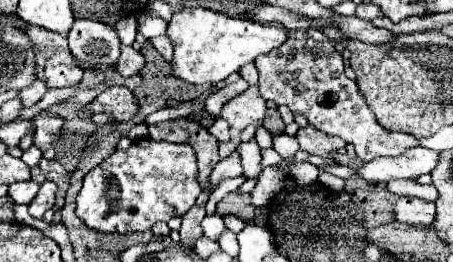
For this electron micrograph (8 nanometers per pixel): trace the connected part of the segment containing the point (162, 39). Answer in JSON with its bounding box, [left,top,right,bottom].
[150,36,174,62]

